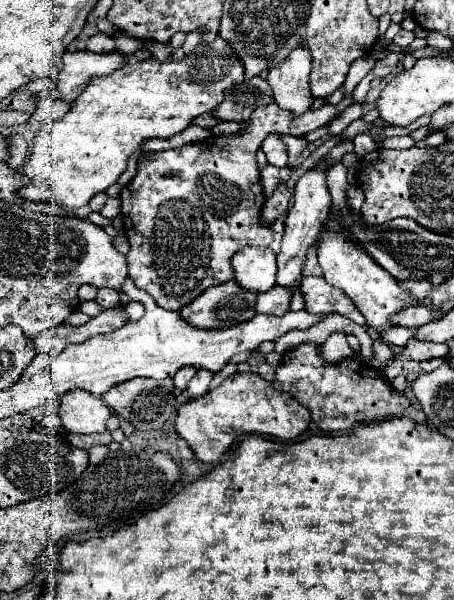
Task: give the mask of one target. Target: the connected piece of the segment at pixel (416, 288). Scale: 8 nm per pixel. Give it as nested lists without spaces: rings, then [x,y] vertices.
[[[424,278],[423,280],[419,280],[419,282],[415,282],[415,280],[403,282],[403,280],[401,280],[399,286],[401,286],[403,290],[407,290],[409,294],[413,294],[417,300],[423,300],[423,298],[429,294],[429,290],[431,290],[429,278]]]

